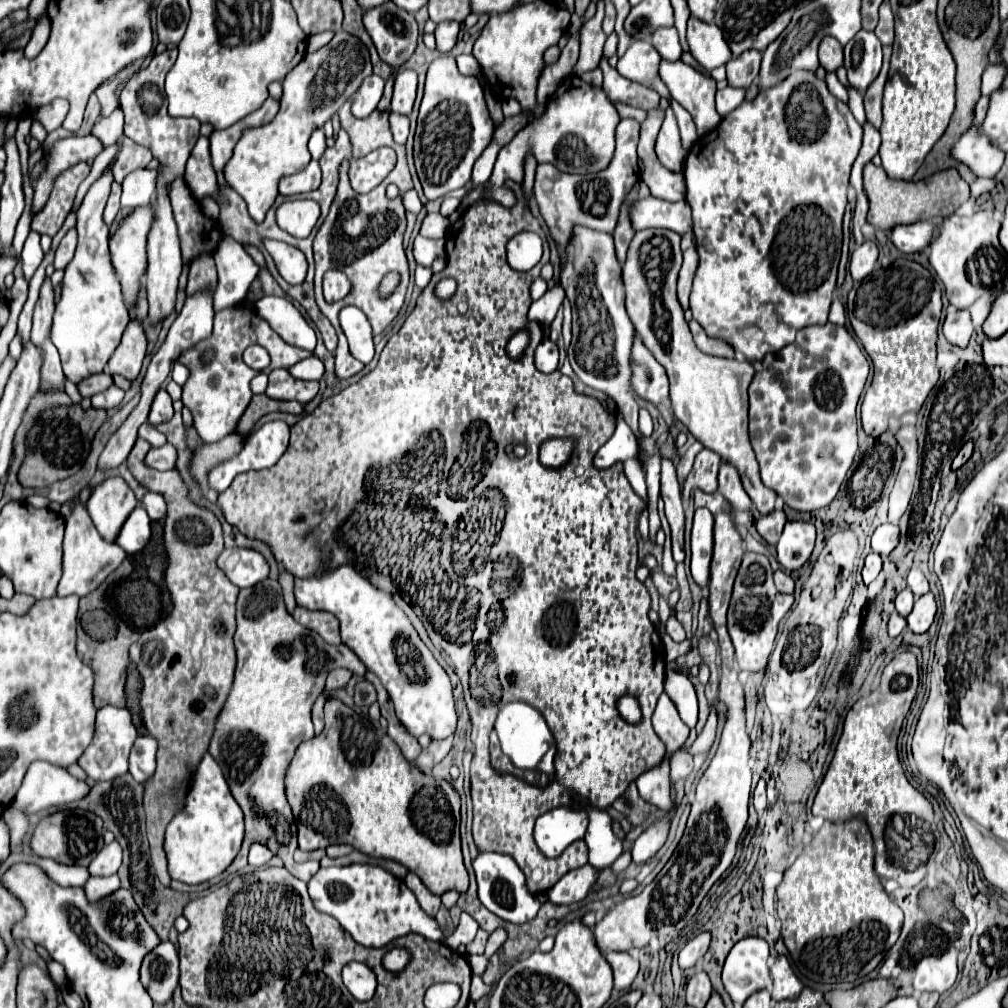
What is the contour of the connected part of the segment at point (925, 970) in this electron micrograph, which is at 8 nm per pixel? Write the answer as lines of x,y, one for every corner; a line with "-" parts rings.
951,948
939,956
925,956
915,968
915,992
947,992
957,980
957,952

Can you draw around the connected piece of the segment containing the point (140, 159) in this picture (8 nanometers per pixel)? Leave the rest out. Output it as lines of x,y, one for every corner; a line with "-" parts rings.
129,138
121,140
121,150
118,153
118,159
113,166
114,180
122,183
123,178
137,170
137,168
145,168
151,162
151,152
139,144
135,144

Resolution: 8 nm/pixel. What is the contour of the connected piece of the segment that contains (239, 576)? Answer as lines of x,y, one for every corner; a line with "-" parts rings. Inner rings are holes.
227,548
219,556
219,568
223,568
225,576
237,586
247,588
255,586
255,582
261,582
269,574
269,566
265,558
247,548

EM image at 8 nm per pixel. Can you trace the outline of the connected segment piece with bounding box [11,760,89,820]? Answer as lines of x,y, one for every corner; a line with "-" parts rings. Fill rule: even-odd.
35,760
35,762
31,762
31,766
27,768
27,774
25,774
25,778
23,778
23,782
21,782
21,786
19,786
13,802
11,802
11,808
19,810
19,812
25,812
25,814
29,815
29,820
31,817
37,817
41,820
49,814
63,810
65,807
63,804
69,804
69,802
75,802
75,800
83,798
83,796
87,794
87,790
89,790
89,786
87,786
83,780
73,778
65,768
59,768
59,766
49,764
49,762
45,762
45,760

